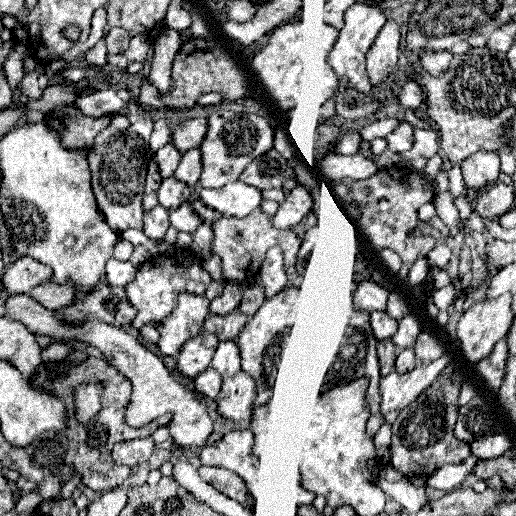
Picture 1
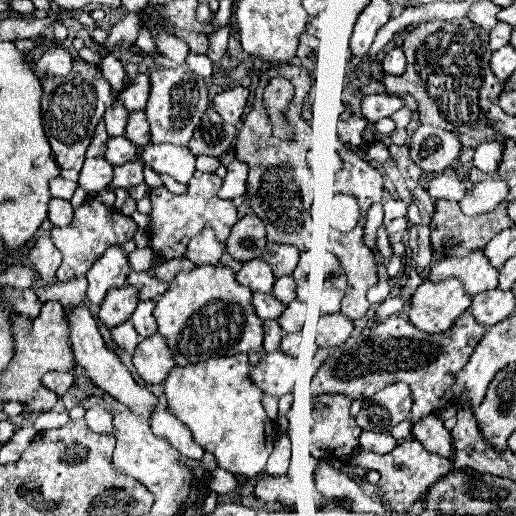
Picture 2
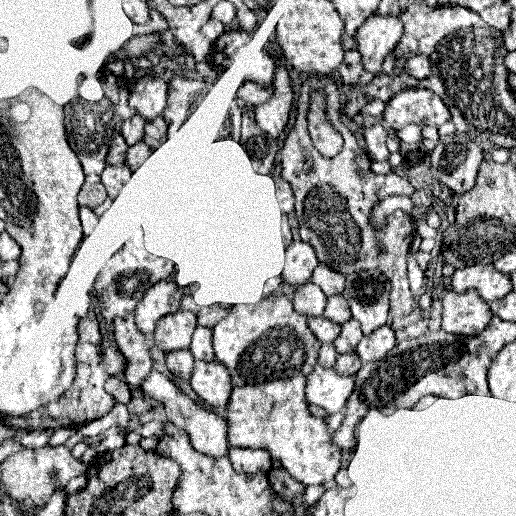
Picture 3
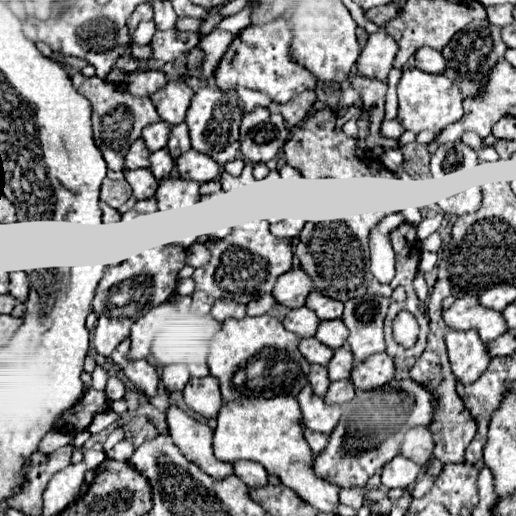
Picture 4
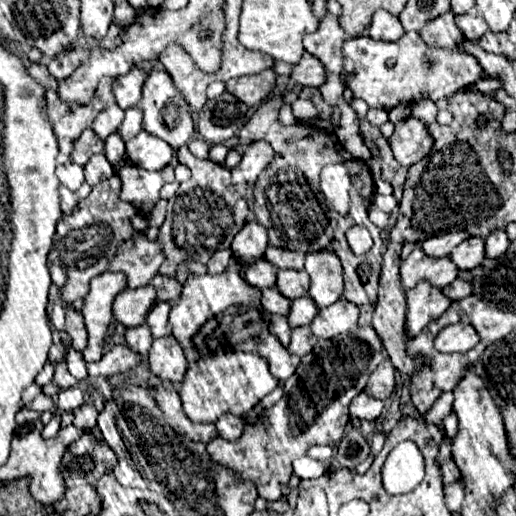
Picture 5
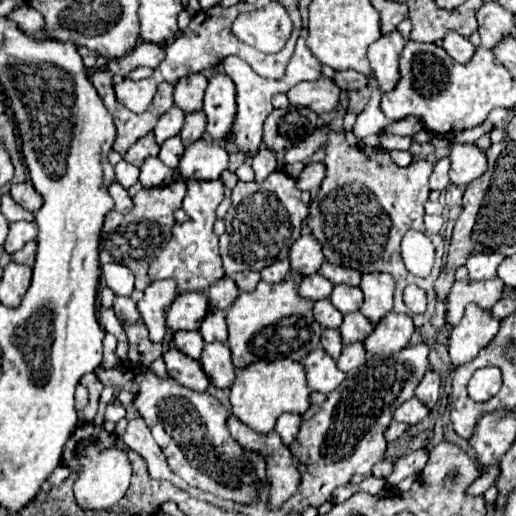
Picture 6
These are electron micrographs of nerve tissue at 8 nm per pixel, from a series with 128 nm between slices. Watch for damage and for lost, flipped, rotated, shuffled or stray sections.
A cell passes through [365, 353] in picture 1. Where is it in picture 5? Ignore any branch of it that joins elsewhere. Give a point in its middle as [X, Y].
[217, 314]

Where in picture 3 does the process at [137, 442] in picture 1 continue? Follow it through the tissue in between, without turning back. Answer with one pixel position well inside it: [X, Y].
[115, 387]

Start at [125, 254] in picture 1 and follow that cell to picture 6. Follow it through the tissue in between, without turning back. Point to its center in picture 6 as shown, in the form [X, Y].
[127, 174]

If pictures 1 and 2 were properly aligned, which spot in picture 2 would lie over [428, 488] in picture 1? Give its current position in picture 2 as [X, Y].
[329, 469]

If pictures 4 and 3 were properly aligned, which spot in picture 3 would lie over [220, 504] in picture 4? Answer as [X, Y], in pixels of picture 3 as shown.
[231, 495]

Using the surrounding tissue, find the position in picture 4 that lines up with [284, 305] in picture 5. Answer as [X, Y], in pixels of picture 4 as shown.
[321, 360]

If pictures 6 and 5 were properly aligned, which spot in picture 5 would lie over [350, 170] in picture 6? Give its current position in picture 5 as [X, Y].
[289, 161]

